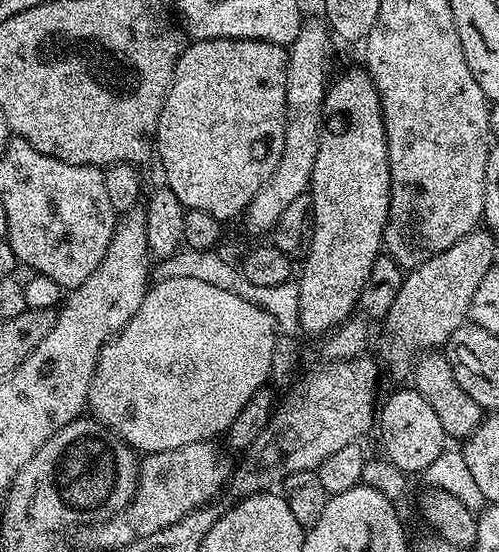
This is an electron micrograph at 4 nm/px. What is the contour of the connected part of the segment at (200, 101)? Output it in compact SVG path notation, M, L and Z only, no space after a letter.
M217 38L216 40L196 40L188 43L179 53L179 61L169 86L169 94L165 98L165 106L161 106L161 118L155 131L154 151L159 152L159 164L163 167L166 187L177 194L184 209L205 210L205 214L213 214L221 222L227 222L230 216L246 213L249 202L261 190L261 186L277 170L277 162L281 162L281 150L285 146L285 114L287 113L287 54L288 49L267 41L234 40Z

